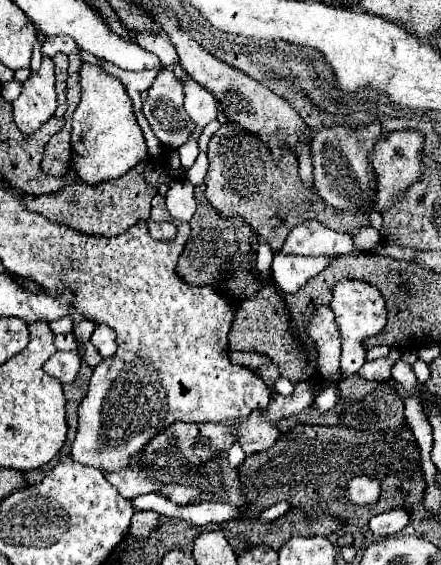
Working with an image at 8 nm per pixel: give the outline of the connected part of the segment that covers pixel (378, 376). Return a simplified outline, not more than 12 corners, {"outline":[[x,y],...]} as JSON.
{"outline":[[392,349],[386,359],[366,361],[358,377],[366,381],[388,381],[394,359],[400,351]]}

